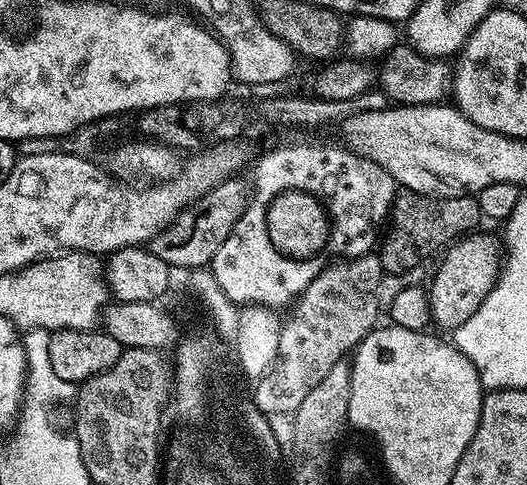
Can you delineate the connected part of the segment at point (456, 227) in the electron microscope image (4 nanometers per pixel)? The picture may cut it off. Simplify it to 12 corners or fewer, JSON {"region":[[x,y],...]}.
{"region":[[400,192],[377,253],[407,275],[478,230],[474,196]]}

